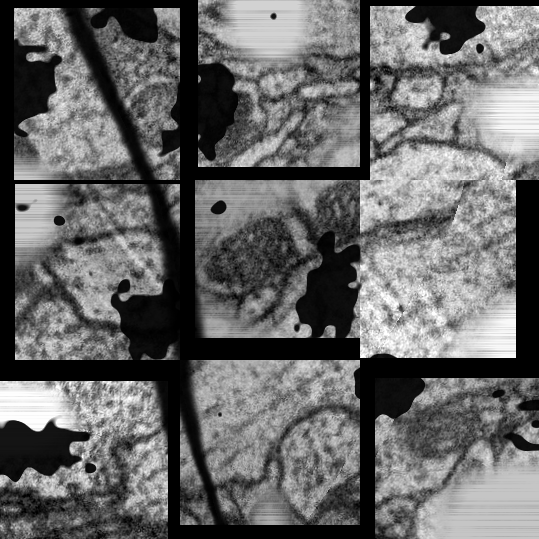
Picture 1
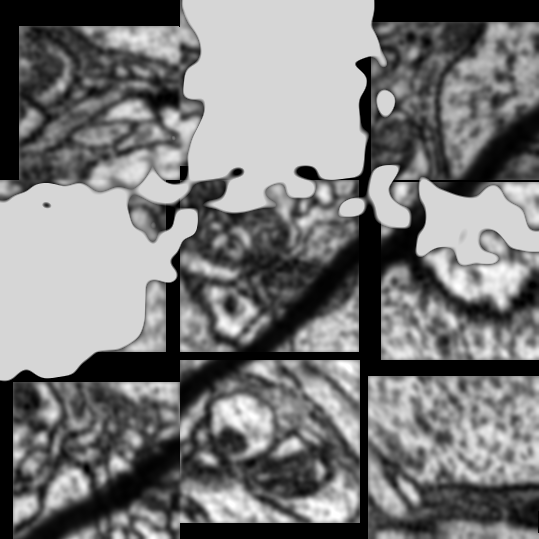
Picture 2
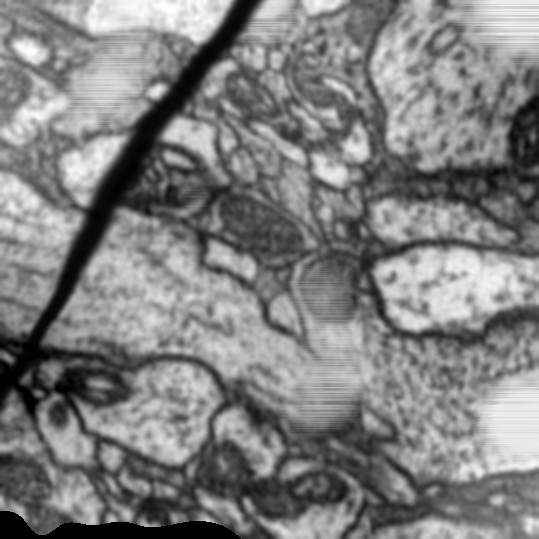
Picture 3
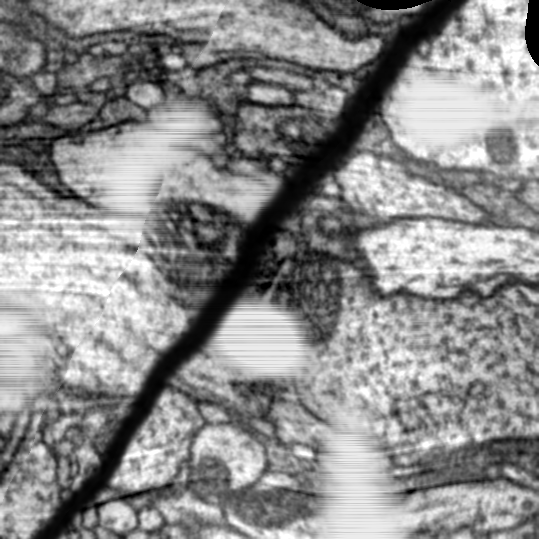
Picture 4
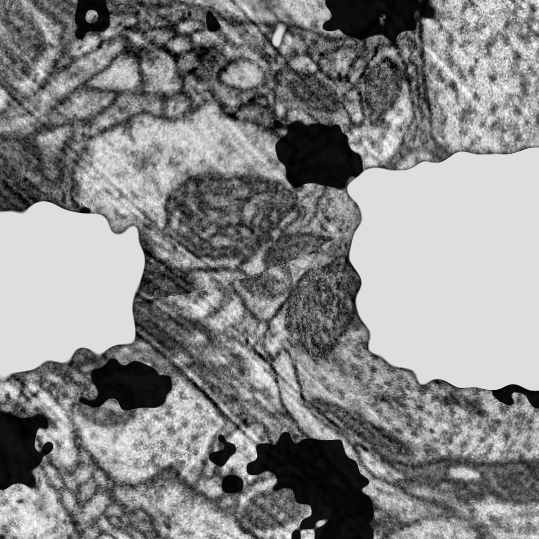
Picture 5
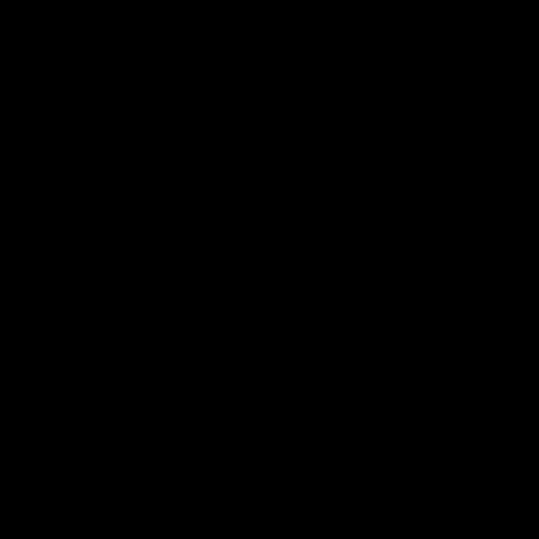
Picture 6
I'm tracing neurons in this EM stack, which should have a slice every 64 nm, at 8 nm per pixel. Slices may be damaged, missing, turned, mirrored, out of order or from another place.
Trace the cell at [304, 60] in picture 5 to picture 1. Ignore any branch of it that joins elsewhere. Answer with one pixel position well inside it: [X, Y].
[276, 84]

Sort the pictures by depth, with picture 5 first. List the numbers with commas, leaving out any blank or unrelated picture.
5, 2, 4, 3, 1

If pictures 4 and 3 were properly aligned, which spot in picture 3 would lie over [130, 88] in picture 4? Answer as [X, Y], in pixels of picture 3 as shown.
[147, 85]

